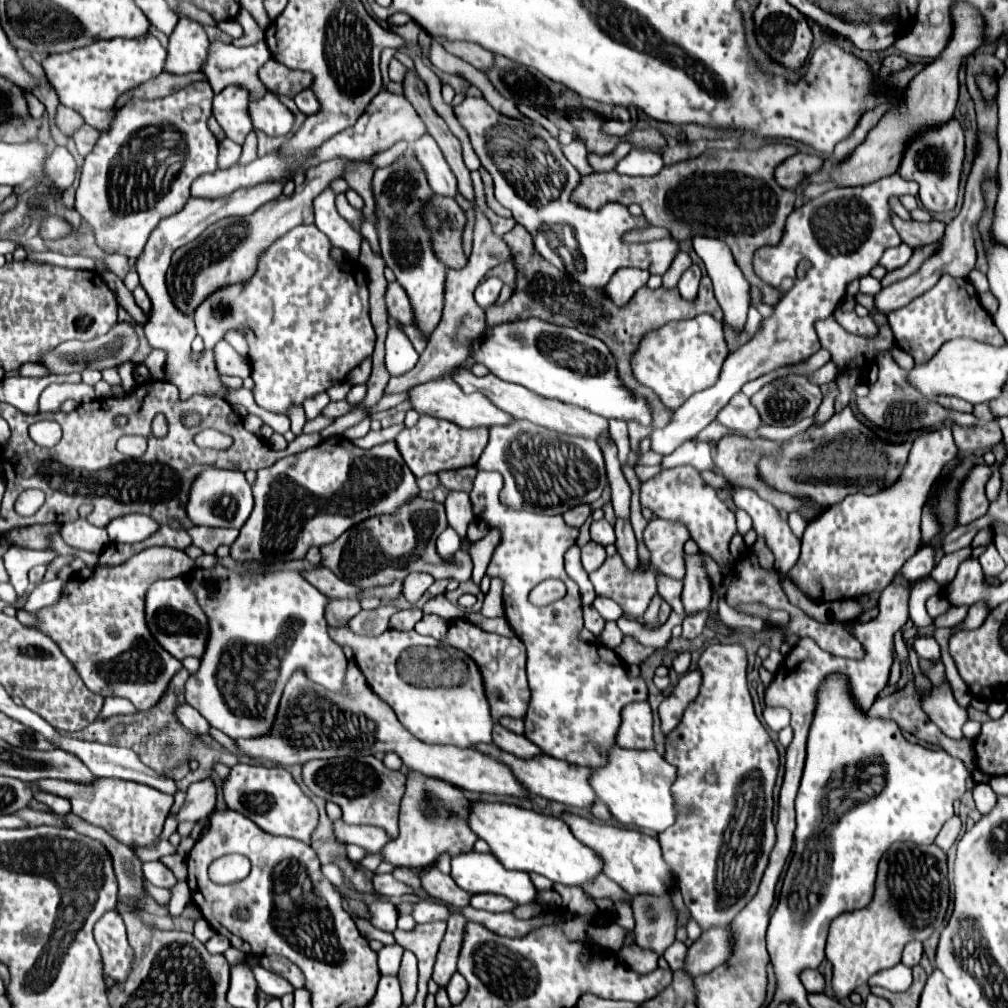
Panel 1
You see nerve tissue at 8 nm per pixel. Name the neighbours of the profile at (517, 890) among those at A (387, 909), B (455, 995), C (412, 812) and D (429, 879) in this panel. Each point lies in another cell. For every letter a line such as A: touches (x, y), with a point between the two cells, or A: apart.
A: apart
B: apart
C: touches (461, 852)
D: touches (459, 885)

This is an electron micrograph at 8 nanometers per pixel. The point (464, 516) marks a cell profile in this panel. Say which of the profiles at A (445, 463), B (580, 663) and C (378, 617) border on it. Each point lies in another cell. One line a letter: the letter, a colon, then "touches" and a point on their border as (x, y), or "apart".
A: apart
B: touches (471, 506)
C: apart

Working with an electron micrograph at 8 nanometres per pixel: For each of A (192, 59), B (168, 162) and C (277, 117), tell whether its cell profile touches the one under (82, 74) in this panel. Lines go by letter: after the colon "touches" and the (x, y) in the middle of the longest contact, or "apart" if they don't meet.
A: touches (165, 59)
B: touches (110, 124)
C: apart

